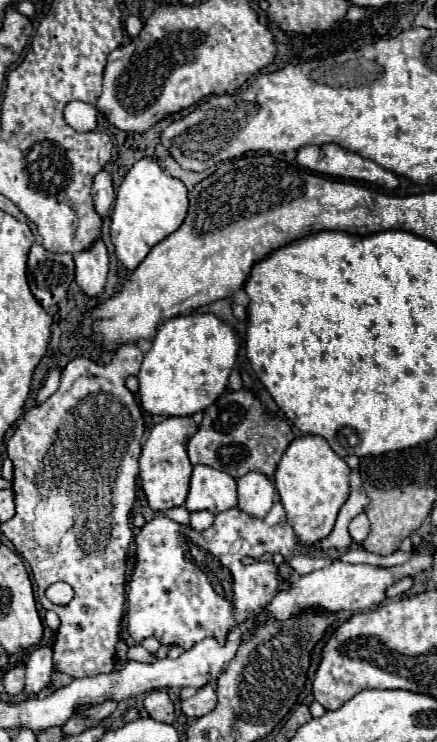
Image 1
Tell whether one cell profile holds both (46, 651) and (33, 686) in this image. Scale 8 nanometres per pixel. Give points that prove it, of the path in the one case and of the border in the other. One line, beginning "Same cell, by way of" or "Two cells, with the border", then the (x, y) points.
Same cell, by way of (37, 657)

